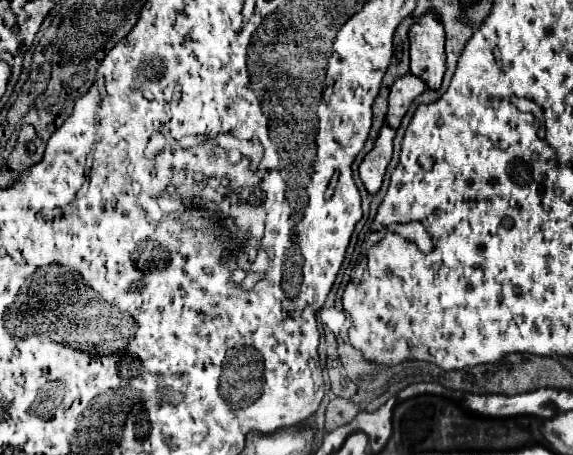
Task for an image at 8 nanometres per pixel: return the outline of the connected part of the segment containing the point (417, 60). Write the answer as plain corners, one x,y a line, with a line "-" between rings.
425,12
409,30
411,74
437,90
445,74
445,30
437,12

